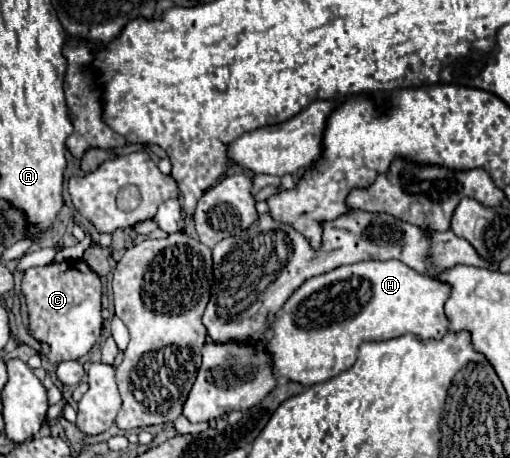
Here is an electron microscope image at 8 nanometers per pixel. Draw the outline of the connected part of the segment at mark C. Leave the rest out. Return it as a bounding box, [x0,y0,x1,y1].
[22,259,102,363]

